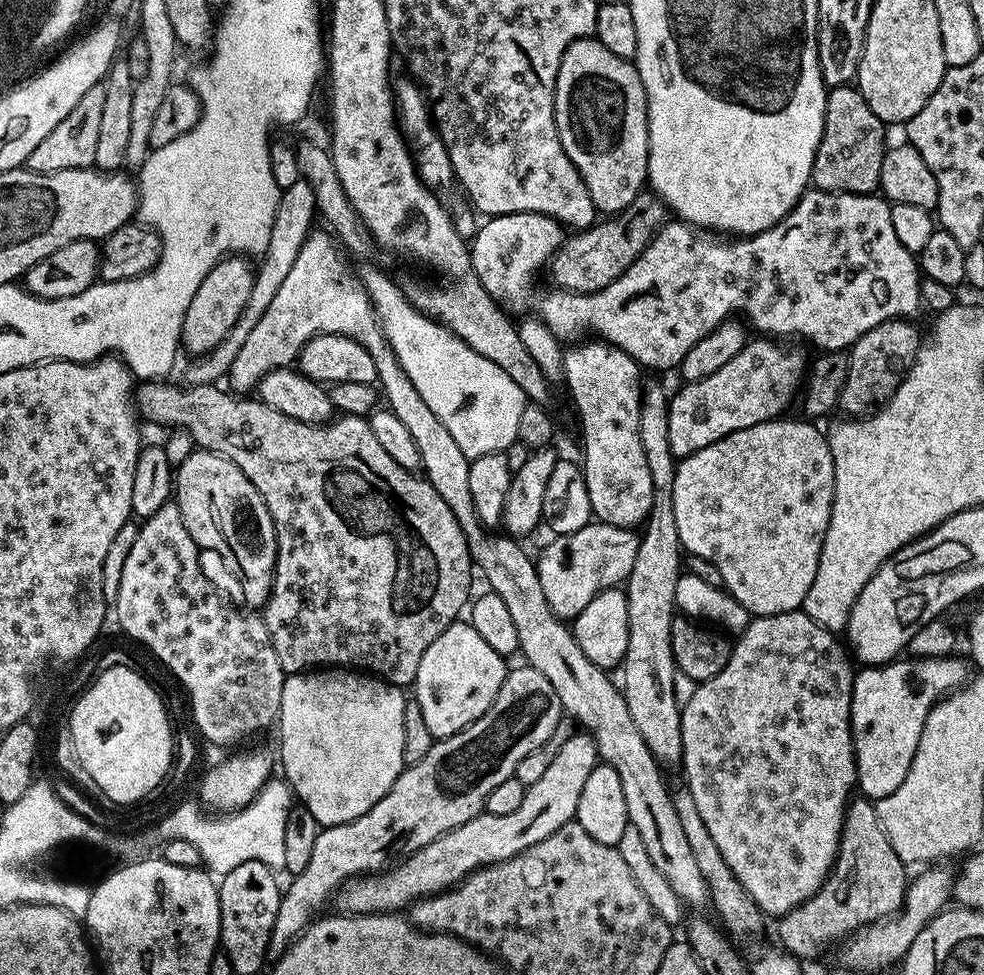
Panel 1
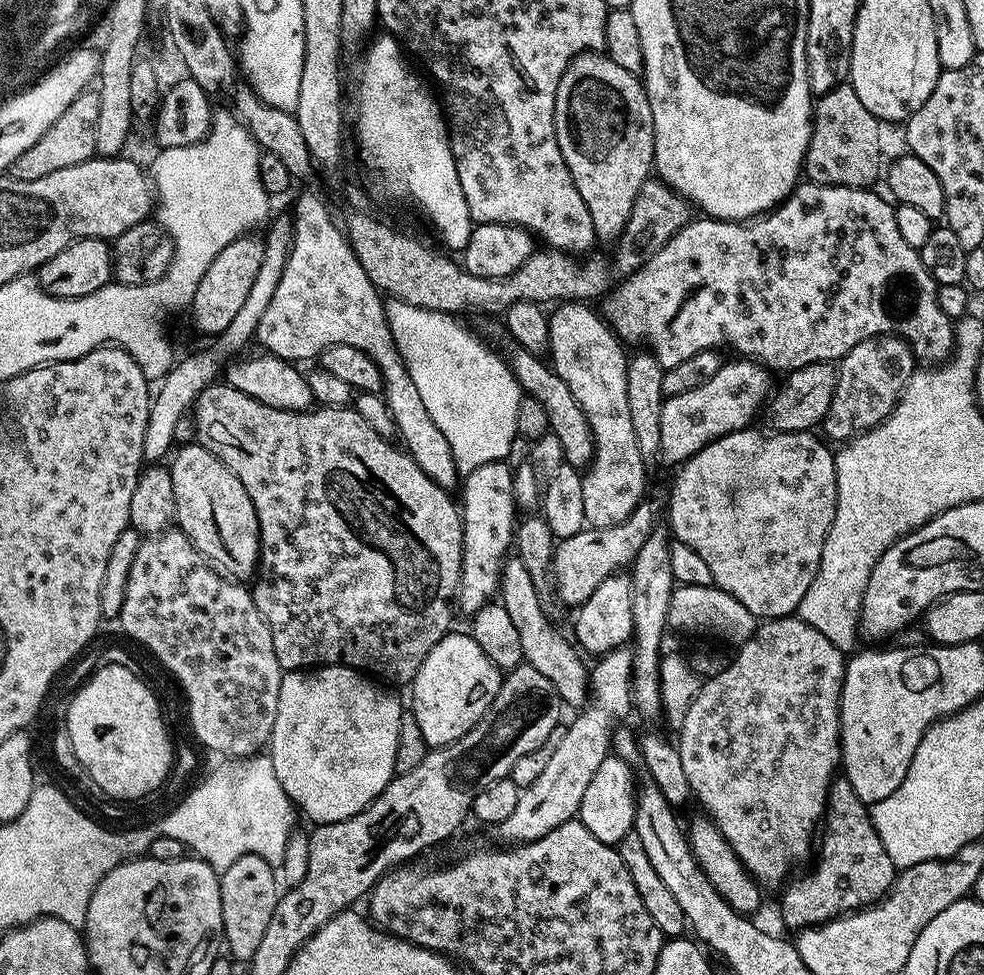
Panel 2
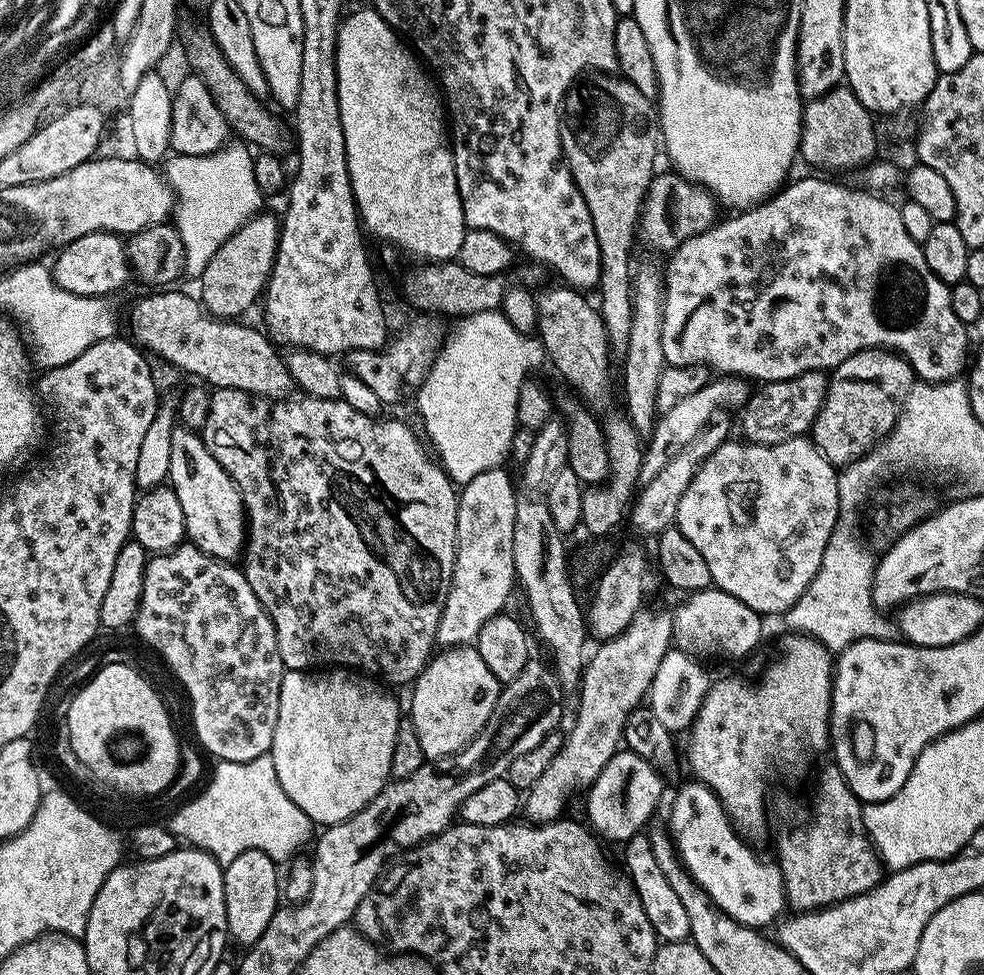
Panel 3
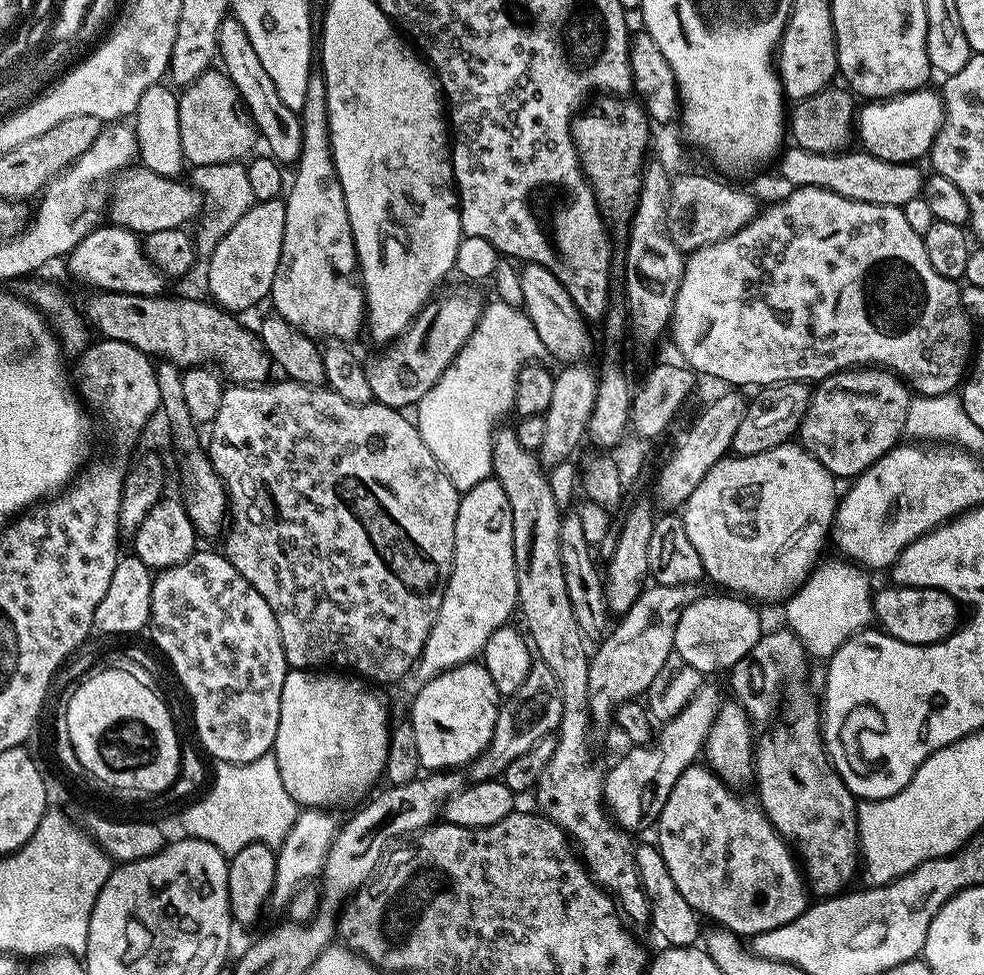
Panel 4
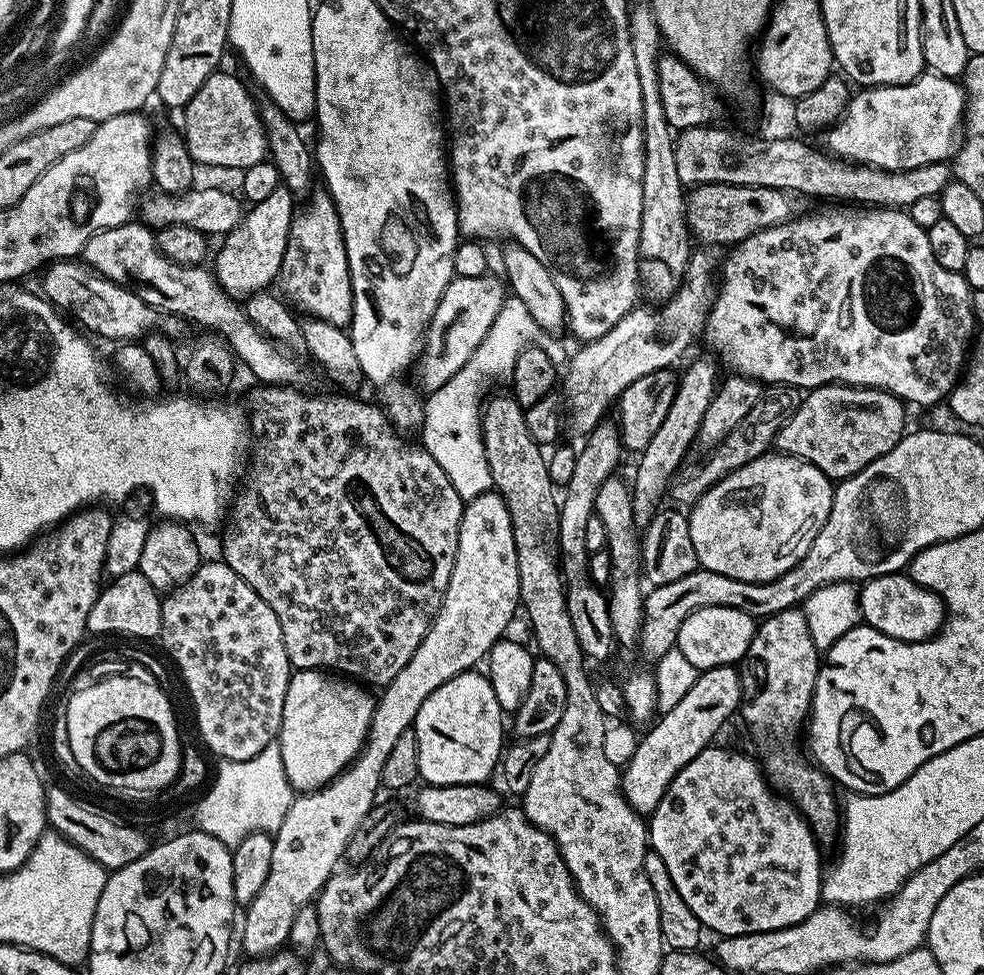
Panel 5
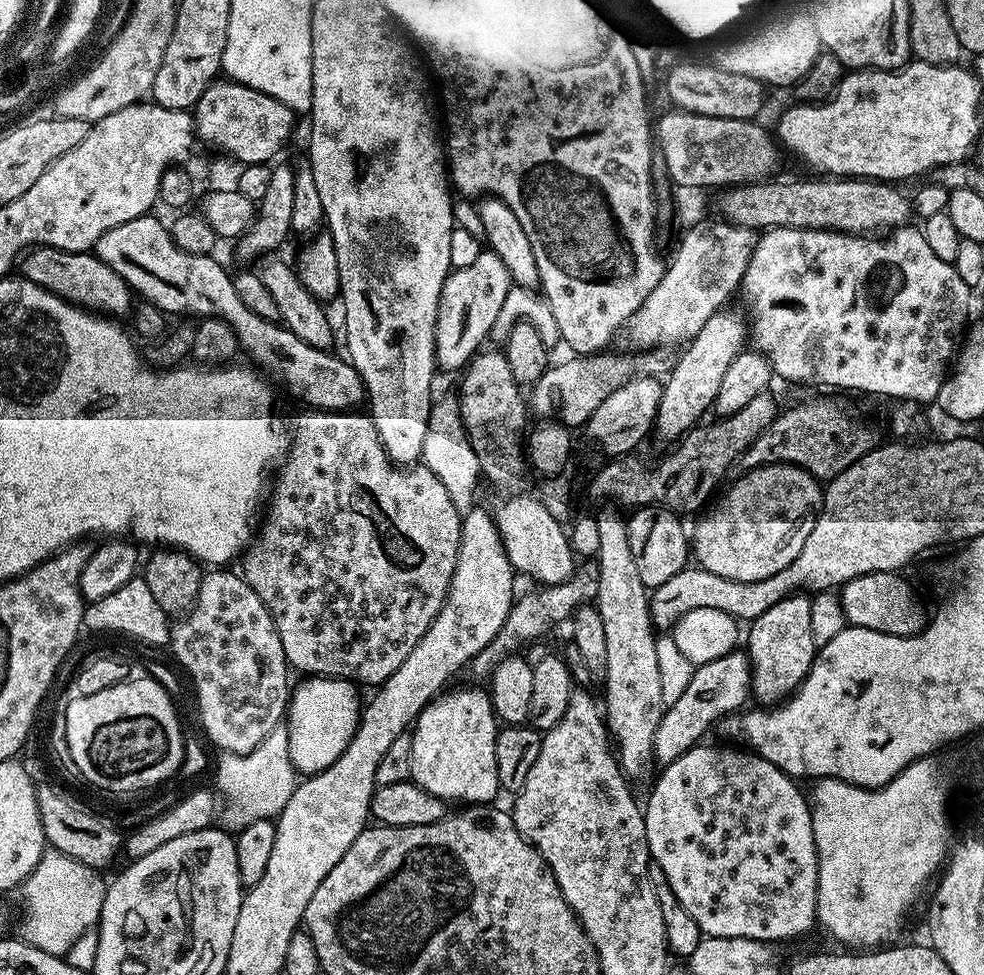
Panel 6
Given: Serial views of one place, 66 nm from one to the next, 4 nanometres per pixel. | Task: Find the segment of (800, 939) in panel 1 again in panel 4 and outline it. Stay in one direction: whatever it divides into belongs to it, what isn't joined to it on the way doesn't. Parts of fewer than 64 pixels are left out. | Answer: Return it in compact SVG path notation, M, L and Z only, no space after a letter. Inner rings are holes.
M787 626L779 627L780 628L774 629L773 632L770 632L770 630L765 631L760 637L759 642L757 642L757 645L730 669L730 676L732 676L732 692L736 695L733 696L735 703L744 707L745 714L747 714L748 719L752 721L755 731L758 733L754 740L754 785L756 784L756 792L760 795L760 797L758 797L758 803L760 807L763 808L764 813L768 815L768 820L778 830L778 834L789 841L791 847L798 853L798 860L802 865L804 878L809 889L811 889L817 897L827 898L843 893L845 889L851 885L848 883L850 883L855 876L858 876L858 869L862 864L860 858L860 841L856 834L856 806L858 800L857 797L852 795L852 791L842 782L842 778L837 774L836 768L832 765L832 759L828 757L828 752L824 749L822 743L822 710L818 705L817 699L815 702L811 692L808 690L807 686L803 684L803 680L808 676L808 663L810 663L808 649L805 648L804 643L802 643Z

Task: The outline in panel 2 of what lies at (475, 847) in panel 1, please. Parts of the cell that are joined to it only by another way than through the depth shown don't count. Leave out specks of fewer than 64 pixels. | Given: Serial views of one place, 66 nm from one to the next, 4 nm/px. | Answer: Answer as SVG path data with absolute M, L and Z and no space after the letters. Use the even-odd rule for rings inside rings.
M625 646L615 648L603 653L600 660L590 668L590 699L584 707L579 709L576 721L568 724L566 735L558 745L558 750L547 766L542 769L542 775L530 786L526 786L520 793L517 808L510 818L496 826L496 832L506 844L528 843L544 837L550 830L556 829L562 822L573 819L582 806L582 794L586 794L586 786L590 786L590 781L598 771L598 766L612 752L612 733L621 727L623 718L627 712L633 711L632 707L632 649Z

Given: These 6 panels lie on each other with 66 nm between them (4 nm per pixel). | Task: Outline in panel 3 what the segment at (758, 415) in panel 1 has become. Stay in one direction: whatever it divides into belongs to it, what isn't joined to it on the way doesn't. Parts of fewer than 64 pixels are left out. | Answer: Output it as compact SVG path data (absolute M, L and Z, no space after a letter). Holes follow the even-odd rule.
M721 375L719 378L709 379L708 384L702 386L702 390L698 390L698 394L690 394L687 398L682 398L682 402L678 402L678 406L664 412L657 419L651 436L647 437L646 443L643 445L644 457L638 470L639 487L646 487L661 472L662 466L666 466L666 462L670 462L670 458L674 458L674 454L682 454L682 450L686 450L686 446L690 446L690 442L694 442L694 438L698 438L701 430L717 414L727 413L729 411L727 408L743 409L748 402L749 395L750 384L747 379Z

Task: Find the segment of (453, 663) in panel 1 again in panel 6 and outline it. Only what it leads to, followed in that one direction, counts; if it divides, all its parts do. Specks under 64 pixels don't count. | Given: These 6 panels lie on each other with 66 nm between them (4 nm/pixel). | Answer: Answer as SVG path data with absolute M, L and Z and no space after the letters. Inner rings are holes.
M460 688L457 692L450 692L441 694L428 703L420 711L420 717L411 729L414 742L411 779L445 802L461 800L461 805L464 806L491 805L495 801L492 799L502 792L496 761L498 717L492 709L492 697L487 691L479 692L476 688Z

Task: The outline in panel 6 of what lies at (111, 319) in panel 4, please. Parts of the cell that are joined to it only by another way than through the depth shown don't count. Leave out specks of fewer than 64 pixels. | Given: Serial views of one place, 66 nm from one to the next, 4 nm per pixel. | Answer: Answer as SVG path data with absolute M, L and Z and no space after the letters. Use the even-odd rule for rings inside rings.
M29 248L18 261L18 272L23 279L34 282L42 290L62 298L67 304L75 304L93 314L109 318L121 318L133 311L134 293L125 280L110 266L99 260L91 251L67 252L57 248Z

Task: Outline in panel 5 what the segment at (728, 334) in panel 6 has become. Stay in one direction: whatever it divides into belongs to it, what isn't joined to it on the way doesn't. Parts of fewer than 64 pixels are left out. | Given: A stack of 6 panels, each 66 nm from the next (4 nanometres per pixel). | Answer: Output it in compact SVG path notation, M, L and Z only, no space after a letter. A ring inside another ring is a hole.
M715 359L712 360L696 360L684 373L679 373L674 402L670 410L666 410L666 418L662 426L658 426L654 438L650 438L643 452L639 453L636 481L633 479L630 484L637 529L647 528L649 522L656 517L656 513L661 511L660 499L666 496L674 477L681 471L680 463L683 462L684 455L691 450L692 444L694 448L697 443L696 435L702 426L702 417L709 409L718 387L718 364Z

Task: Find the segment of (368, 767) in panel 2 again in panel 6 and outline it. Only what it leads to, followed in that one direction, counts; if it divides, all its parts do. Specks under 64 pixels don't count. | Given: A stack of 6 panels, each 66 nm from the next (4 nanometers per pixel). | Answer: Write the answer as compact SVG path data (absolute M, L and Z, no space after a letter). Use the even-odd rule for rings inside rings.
M335 676L304 678L290 692L286 727L290 742L292 766L300 774L326 770L346 750L360 724L362 700L356 697L357 685L350 680L338 680Z

